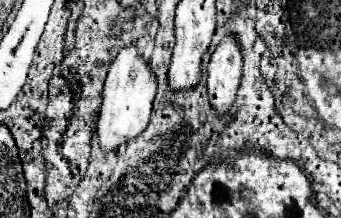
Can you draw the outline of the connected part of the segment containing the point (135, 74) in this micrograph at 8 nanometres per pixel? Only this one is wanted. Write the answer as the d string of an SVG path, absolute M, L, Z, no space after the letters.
M125 45L113 59L105 87L103 87L103 105L97 119L99 141L103 149L117 149L129 139L137 137L149 123L151 103L157 93L157 77L147 59L137 51L135 45Z

